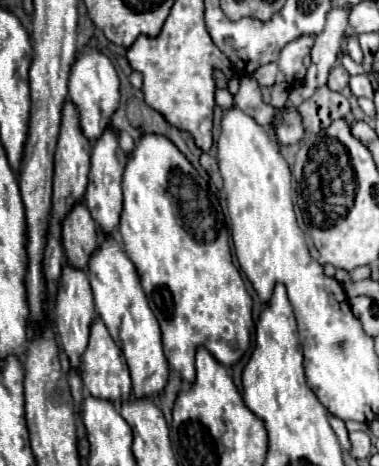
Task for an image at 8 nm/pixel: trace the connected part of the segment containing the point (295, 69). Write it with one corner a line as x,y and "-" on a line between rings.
302,36
282,48
280,58
278,58
278,68
280,68
282,78
288,84
298,84
304,80
304,76
306,76
304,58
310,54
312,44
314,44
312,36

